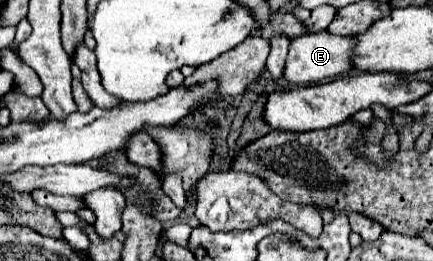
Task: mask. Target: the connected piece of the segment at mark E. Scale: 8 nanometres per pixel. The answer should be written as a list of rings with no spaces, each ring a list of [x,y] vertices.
[[[328,31],[296,37],[290,43],[286,65],[284,65],[284,75],[282,77],[288,83],[304,85],[304,83],[316,83],[316,81],[322,81],[326,77],[336,77],[340,73],[352,71],[352,61],[350,61],[352,49],[354,49],[354,39],[352,37],[332,35]]]

